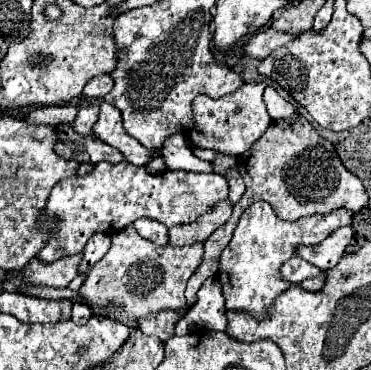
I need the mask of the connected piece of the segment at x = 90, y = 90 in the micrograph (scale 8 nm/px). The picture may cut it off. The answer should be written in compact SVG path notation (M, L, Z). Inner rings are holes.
M101 74L101 76L95 76L93 80L87 82L83 94L89 96L89 98L105 98L113 88L113 80L109 74Z

